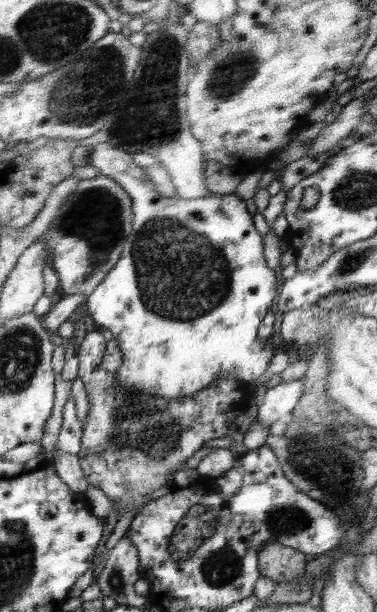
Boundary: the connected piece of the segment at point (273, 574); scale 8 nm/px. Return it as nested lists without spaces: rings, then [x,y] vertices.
[[[278,541],[268,543],[258,553],[258,567],[263,577],[276,583],[287,583],[299,577],[306,569],[305,554],[292,547],[285,547]]]

